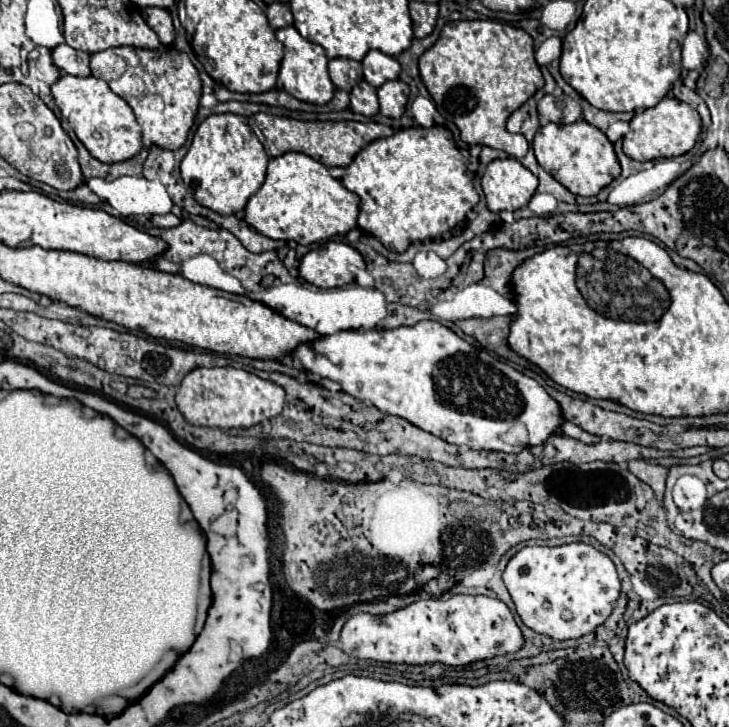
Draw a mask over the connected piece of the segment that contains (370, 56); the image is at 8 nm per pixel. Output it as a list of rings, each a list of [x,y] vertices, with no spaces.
[[[370,50],[364,56],[362,66],[364,66],[364,80],[370,82],[374,88],[378,88],[382,82],[398,78],[400,74],[398,60],[380,50]]]

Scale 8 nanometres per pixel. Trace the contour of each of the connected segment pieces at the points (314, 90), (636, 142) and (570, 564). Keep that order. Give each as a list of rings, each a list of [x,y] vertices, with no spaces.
[[[286,26],[276,32],[276,38],[284,44],[284,58],[280,64],[280,80],[282,88],[292,94],[298,100],[310,102],[310,104],[326,104],[334,96],[334,84],[328,76],[328,58],[322,46],[306,40],[300,36],[300,32],[294,26]]]
[[[664,98],[660,104],[638,112],[630,120],[630,132],[624,136],[624,154],[628,158],[646,162],[658,158],[676,158],[694,148],[700,136],[700,114],[686,102]]]
[[[572,542],[564,546],[554,546],[554,548],[552,546],[524,546],[520,552],[516,552],[508,560],[502,578],[512,596],[512,602],[516,604],[518,616],[522,616],[522,622],[534,632],[546,634],[554,640],[580,638],[584,634],[590,634],[592,628],[604,624],[621,590],[621,582],[614,562],[604,552],[584,542]]]

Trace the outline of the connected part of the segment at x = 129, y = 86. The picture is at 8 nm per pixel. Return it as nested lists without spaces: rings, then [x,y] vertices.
[[[134,46],[108,48],[90,56],[92,76],[102,78],[102,66],[112,66],[114,56],[124,62],[124,72],[116,80],[110,80],[108,86],[134,110],[142,128],[143,145],[147,148],[160,146],[166,150],[178,150],[190,134],[202,95],[200,74],[188,54],[172,46],[160,46],[158,50],[142,50]]]

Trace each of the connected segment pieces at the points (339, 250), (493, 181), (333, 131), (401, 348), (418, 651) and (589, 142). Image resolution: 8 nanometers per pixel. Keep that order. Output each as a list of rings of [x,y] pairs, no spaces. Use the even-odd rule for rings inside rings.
[[[326,242],[316,250],[310,250],[302,260],[300,260],[300,276],[318,286],[318,288],[340,288],[340,286],[348,286],[356,280],[356,272],[364,270],[366,262],[362,258],[362,254],[358,254],[356,248],[344,244],[344,242]]]
[[[516,158],[492,160],[482,176],[482,192],[492,212],[520,210],[528,206],[538,178]]]
[[[254,114],[248,120],[248,124],[270,158],[281,156],[286,152],[302,152],[302,154],[308,154],[314,160],[322,162],[328,168],[348,166],[366,144],[370,144],[376,138],[394,134],[394,130],[390,126],[374,122],[374,120],[370,120],[366,124],[362,124],[362,122],[300,122],[300,120],[292,120],[286,116]]]
[[[418,322],[416,326],[394,330],[342,330],[332,336],[320,336],[308,344],[298,344],[292,350],[292,358],[298,358],[306,372],[340,384],[340,388],[346,394],[376,406],[384,414],[406,418],[414,426],[450,444],[468,446],[472,450],[518,452],[520,448],[514,448],[504,442],[504,434],[516,420],[524,422],[524,426],[528,428],[530,446],[542,444],[564,422],[560,406],[554,398],[546,394],[546,390],[536,380],[500,362],[486,350],[468,344],[440,322]]]
[[[458,594],[450,600],[418,600],[382,616],[358,612],[346,620],[340,642],[340,648],[348,656],[364,660],[394,664],[442,662],[448,666],[464,666],[476,660],[516,652],[524,644],[524,638],[502,600]]]
[[[586,120],[568,126],[546,124],[538,128],[532,148],[538,164],[576,196],[596,196],[604,186],[620,176],[620,162],[614,154],[612,142],[602,130],[590,126]]]

